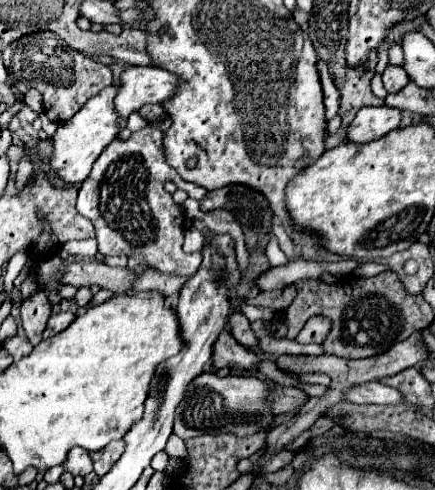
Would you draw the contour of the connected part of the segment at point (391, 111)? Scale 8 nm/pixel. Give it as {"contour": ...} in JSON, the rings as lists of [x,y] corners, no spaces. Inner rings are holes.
{"contour":[[[366,106],[362,108],[352,124],[346,128],[346,140],[354,144],[364,144],[370,140],[378,140],[400,124],[400,110],[388,106]]]}

